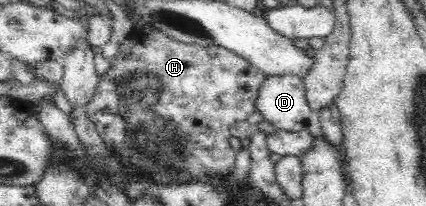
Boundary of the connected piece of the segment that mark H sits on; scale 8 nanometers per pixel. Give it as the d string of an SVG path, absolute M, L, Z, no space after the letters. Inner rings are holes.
M157 31L148 34L134 32L118 45L117 53L110 60L110 69L106 74L100 76L94 97L84 107L85 114L92 123L95 123L95 128L102 136L104 143L113 151L121 163L121 167L131 175L134 182L139 183L143 179L144 182L154 184L154 186L186 186L195 182L220 182L220 179L223 180L234 171L234 163L236 163L237 152L232 149L228 142L231 137L230 127L237 121L247 120L257 110L258 91L260 91L266 77L267 75L254 67L254 64L222 47L210 46L206 48L192 43L186 45L167 38Z

